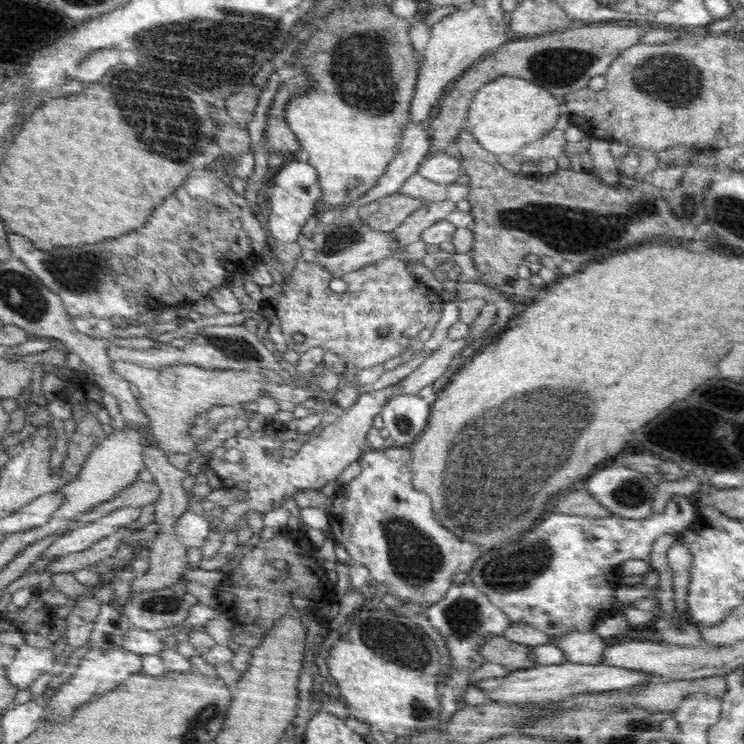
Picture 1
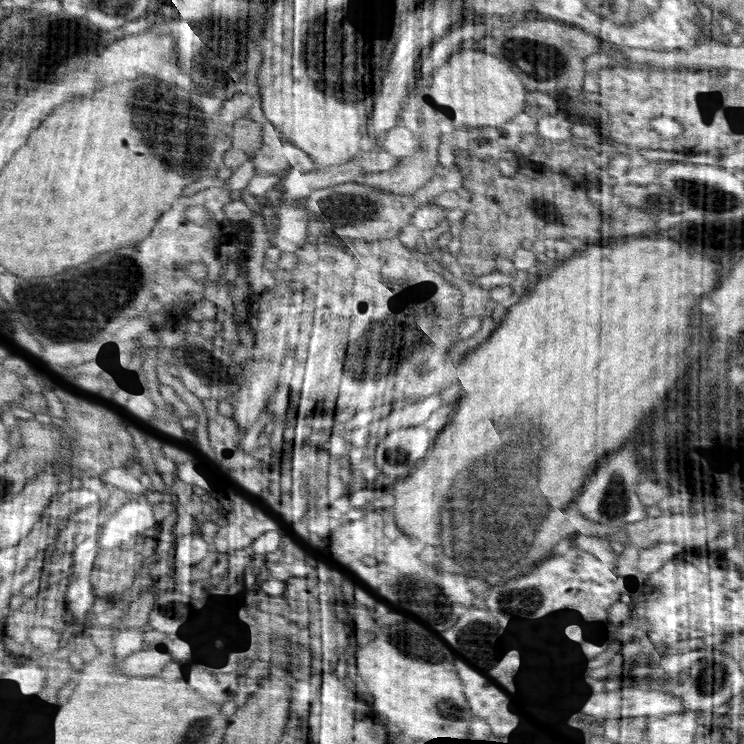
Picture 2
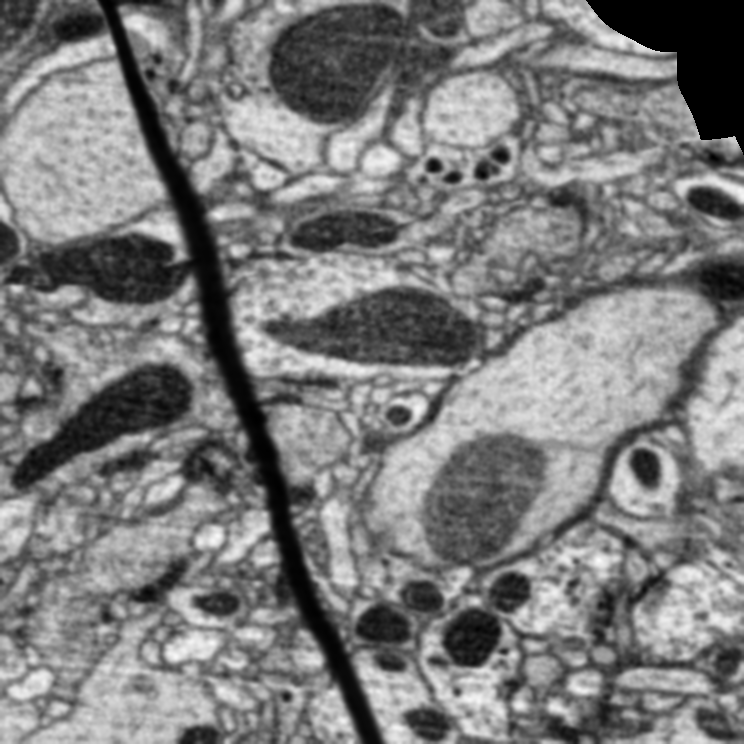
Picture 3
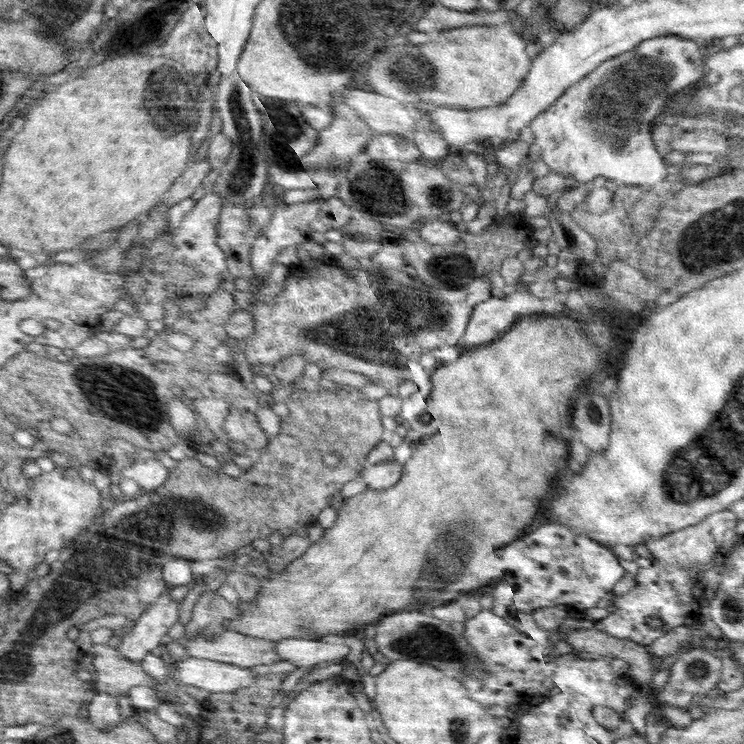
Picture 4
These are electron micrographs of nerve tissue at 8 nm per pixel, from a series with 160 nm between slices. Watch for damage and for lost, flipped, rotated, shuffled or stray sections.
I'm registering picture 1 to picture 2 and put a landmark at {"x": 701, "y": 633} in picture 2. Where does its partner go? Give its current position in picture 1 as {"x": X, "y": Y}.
{"x": 737, "y": 621}

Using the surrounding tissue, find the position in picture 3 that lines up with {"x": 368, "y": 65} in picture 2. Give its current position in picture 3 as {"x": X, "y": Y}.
{"x": 363, "y": 86}

